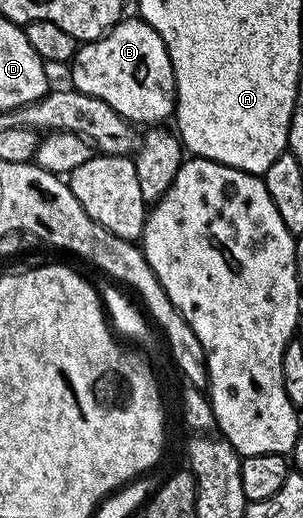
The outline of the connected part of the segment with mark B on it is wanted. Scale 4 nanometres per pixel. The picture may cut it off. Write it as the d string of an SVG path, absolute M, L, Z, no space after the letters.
M122 19L98 41L86 41L71 62L72 88L103 99L119 115L138 127L153 127L174 116L177 103L175 75L163 39L145 21Z

